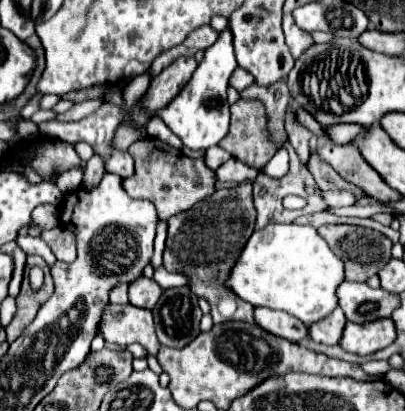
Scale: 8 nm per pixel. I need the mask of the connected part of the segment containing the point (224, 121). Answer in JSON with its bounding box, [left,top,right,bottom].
[158,29,236,151]

